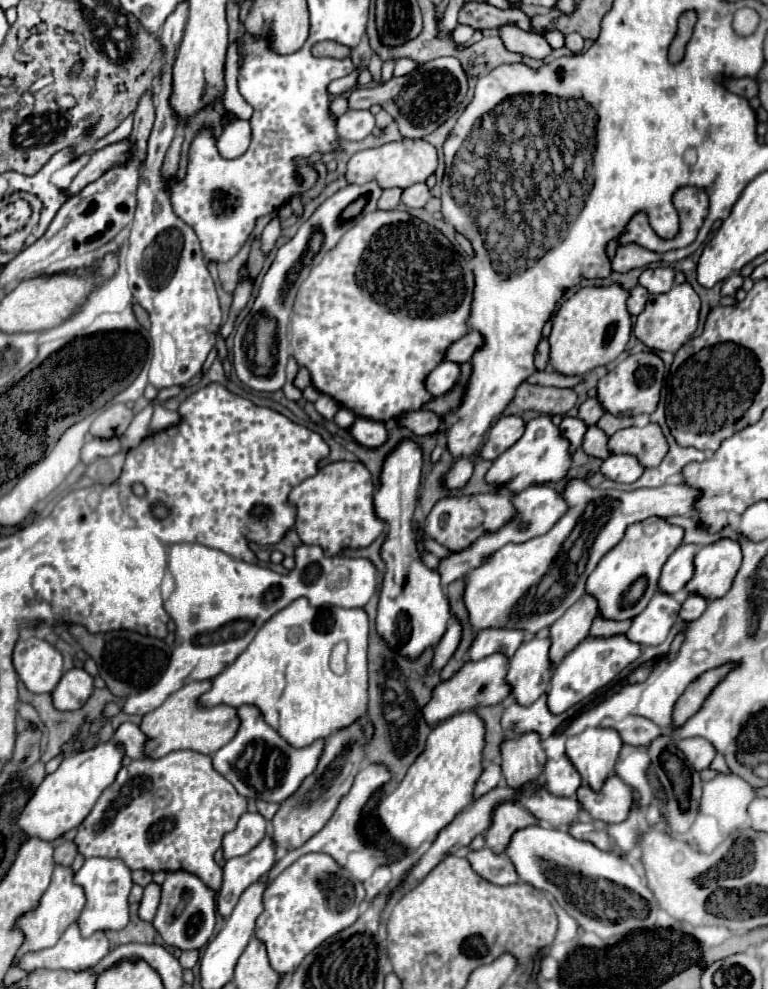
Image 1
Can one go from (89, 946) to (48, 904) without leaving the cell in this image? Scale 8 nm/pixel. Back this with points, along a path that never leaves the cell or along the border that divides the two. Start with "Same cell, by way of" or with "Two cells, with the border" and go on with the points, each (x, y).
Two cells, with the border (23, 963), (22, 958), (27, 953), (42, 951), (52, 947), (67, 930), (67, 927), (76, 923)

